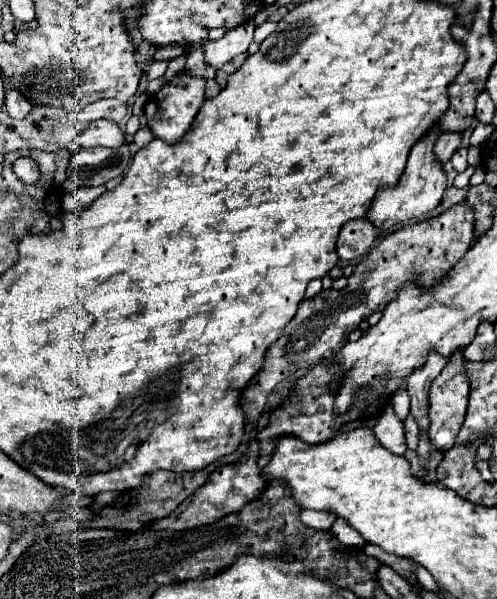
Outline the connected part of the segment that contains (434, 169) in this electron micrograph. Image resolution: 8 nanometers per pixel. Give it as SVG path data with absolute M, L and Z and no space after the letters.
M431 126L429 132L413 144L413 148L409 152L407 168L405 168L403 176L399 178L399 184L395 188L383 188L375 196L375 200L367 212L367 220L373 222L377 228L387 230L399 222L409 222L409 220L415 220L419 216L425 216L441 202L443 192L447 188L447 174L443 170L443 162L439 162L439 158L433 152L439 134L441 134L441 128Z

